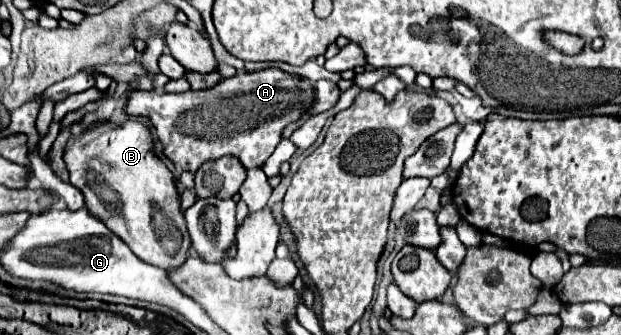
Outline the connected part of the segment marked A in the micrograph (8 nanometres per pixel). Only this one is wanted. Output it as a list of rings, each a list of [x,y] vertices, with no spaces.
[[[265,68],[259,72],[237,72],[213,88],[197,92],[167,94],[139,90],[131,94],[125,110],[151,118],[165,156],[183,170],[195,172],[203,162],[221,156],[237,156],[241,164],[251,170],[265,164],[283,140],[283,130],[299,122],[313,102],[315,88],[309,80],[283,72],[281,68]]]

